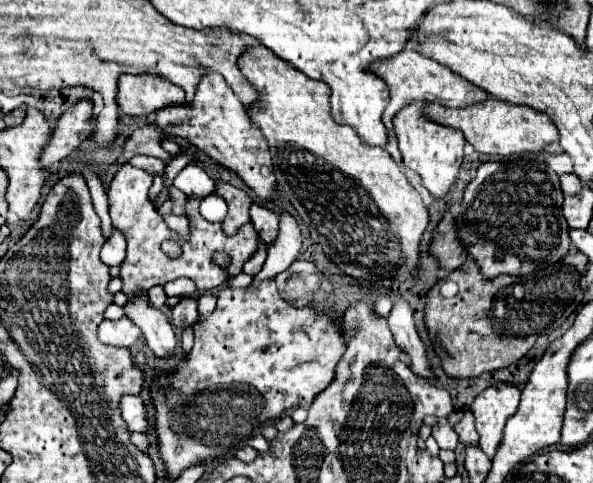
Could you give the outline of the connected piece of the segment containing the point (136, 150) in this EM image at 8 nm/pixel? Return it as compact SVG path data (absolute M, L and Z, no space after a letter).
M154 123L147 124L143 128L137 128L131 137L123 146L121 156L117 158L117 164L123 166L136 154L152 156L168 163L172 159L172 155L161 148L159 142L166 135L163 130L159 130Z

